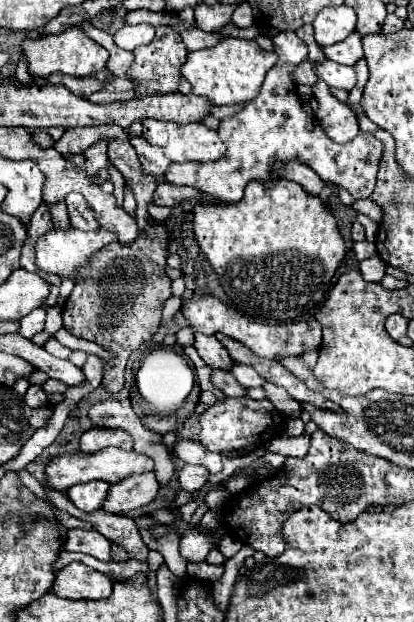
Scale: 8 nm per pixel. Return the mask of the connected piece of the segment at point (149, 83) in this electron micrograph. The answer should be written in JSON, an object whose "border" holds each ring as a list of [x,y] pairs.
{"border":[[[157,27],[157,35],[149,45],[139,47],[133,51],[135,59],[133,65],[129,67],[129,79],[135,87],[135,97],[145,97],[145,95],[165,95],[165,93],[177,93],[179,91],[179,81],[181,81],[181,65],[185,63],[187,57],[187,47],[181,39],[179,33],[175,33],[171,27]]]}

